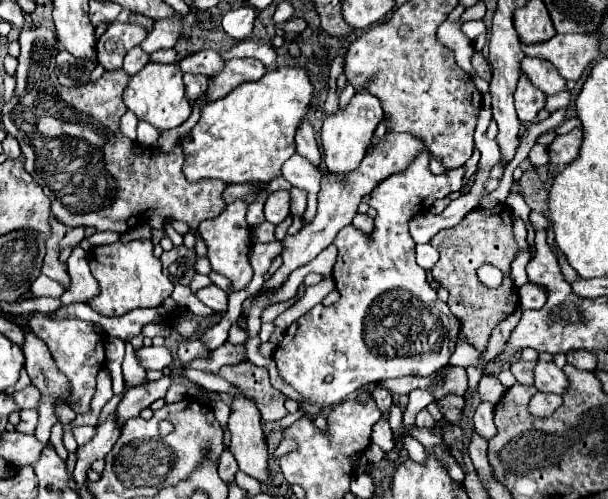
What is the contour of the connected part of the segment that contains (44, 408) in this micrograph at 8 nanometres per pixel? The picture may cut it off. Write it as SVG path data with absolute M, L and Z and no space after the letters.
M25 332L25 344L21 346L25 354L25 368L31 376L31 382L41 390L39 402L39 424L35 430L35 438L39 442L47 442L51 434L51 426L57 422L53 402L59 398L69 400L69 380L57 370L53 364L49 348L31 332Z

